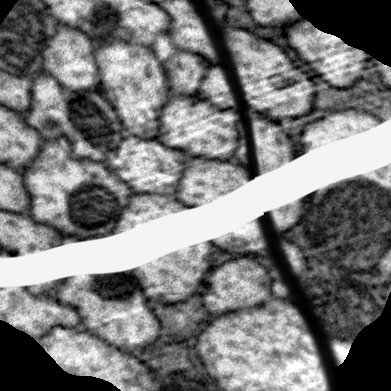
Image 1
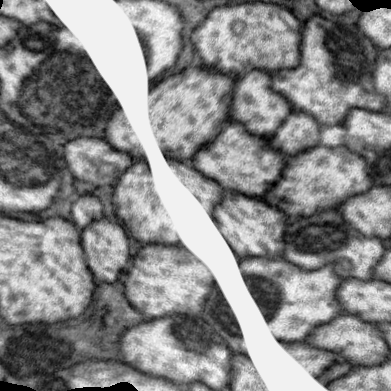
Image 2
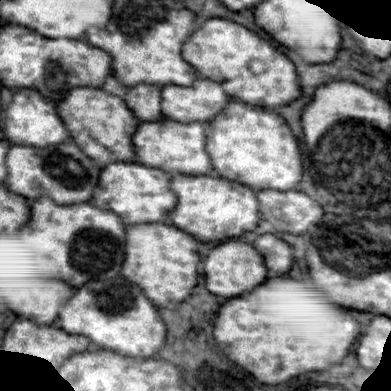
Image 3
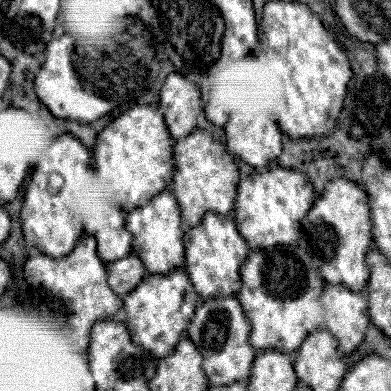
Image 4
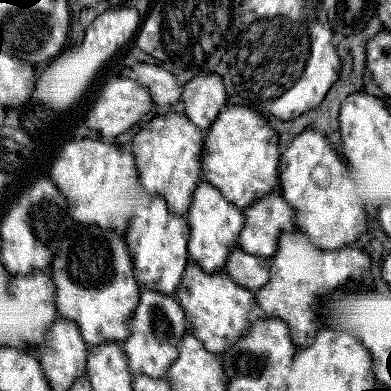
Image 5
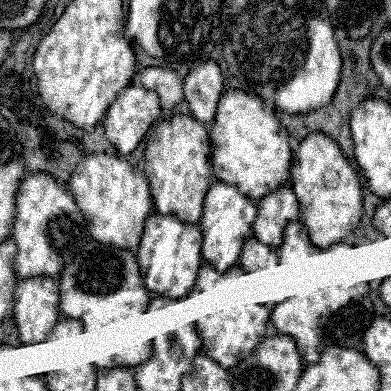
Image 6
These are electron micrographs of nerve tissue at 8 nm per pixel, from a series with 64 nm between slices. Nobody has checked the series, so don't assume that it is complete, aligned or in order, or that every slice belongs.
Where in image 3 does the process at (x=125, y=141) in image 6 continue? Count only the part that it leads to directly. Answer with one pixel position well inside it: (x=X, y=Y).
(x=232, y=269)

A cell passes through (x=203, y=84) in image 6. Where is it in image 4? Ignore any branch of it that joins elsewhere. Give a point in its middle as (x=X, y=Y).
(x=179, y=95)

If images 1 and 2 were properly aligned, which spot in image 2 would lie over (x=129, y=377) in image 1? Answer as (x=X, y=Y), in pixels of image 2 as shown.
(x=99, y=379)

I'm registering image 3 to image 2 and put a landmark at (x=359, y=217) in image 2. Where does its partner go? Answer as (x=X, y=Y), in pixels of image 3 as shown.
(x=46, y=133)

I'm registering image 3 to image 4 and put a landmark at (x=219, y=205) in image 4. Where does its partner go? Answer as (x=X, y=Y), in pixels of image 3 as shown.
(x=179, y=215)

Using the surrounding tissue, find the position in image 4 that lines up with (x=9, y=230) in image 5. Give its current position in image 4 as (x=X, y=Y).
(x=358, y=253)

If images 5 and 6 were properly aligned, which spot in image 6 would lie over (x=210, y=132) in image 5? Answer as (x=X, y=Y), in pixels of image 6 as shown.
(x=217, y=125)

